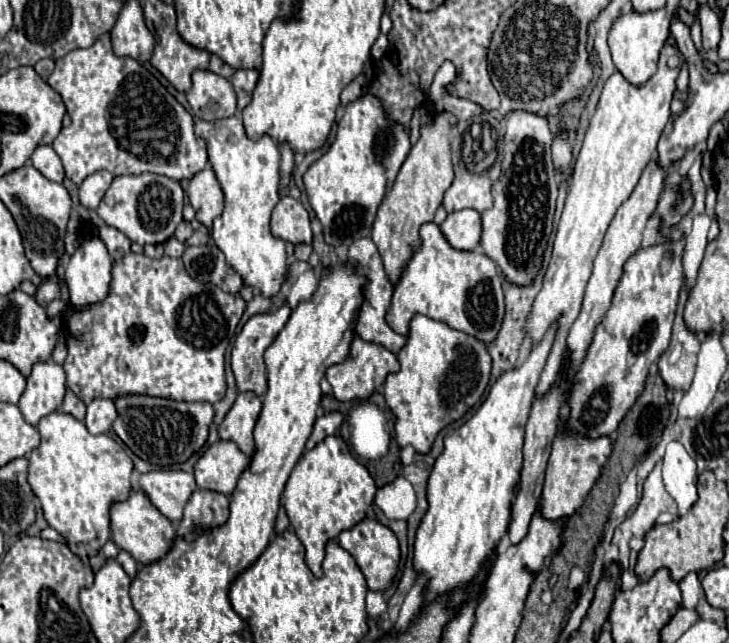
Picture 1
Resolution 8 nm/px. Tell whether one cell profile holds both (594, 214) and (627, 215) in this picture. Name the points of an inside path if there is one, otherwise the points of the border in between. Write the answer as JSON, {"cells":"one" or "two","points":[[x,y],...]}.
{"cells":"two","points":[[598,254],[606,232],[610,227],[610,222],[614,219],[618,208],[630,197],[640,178]]}

